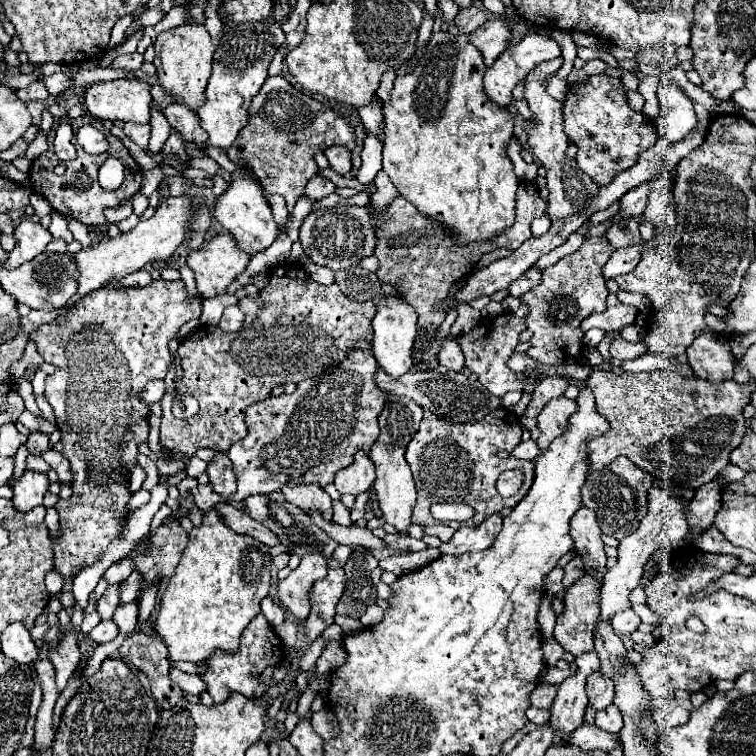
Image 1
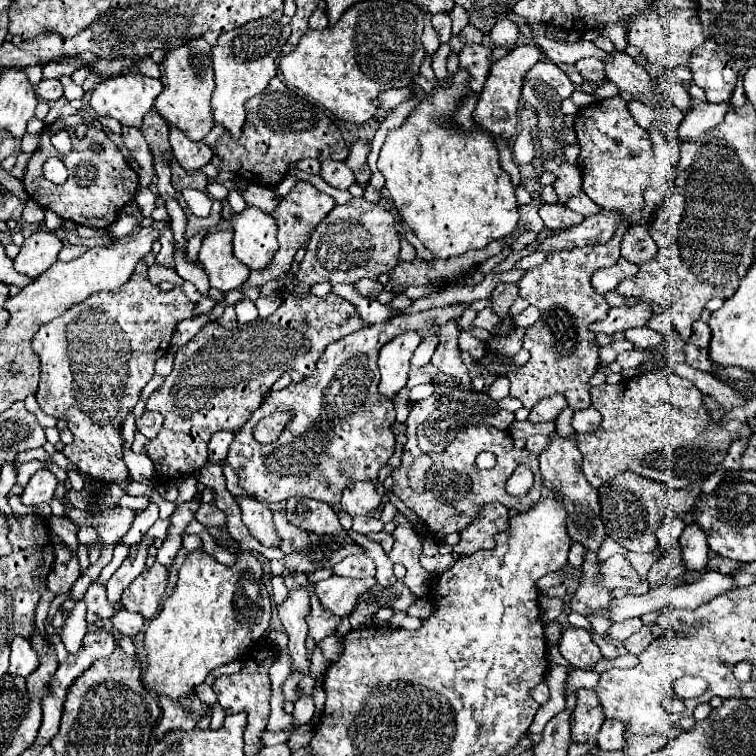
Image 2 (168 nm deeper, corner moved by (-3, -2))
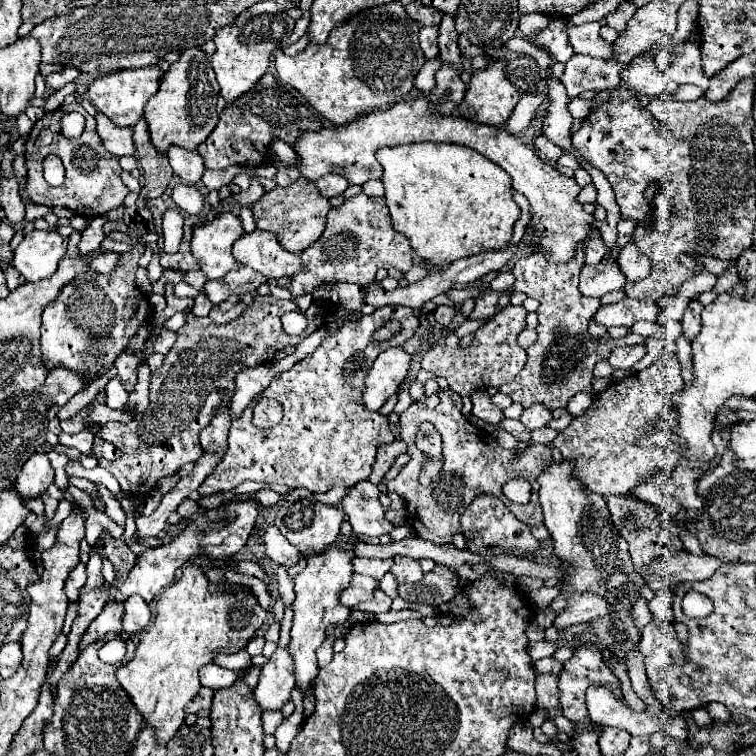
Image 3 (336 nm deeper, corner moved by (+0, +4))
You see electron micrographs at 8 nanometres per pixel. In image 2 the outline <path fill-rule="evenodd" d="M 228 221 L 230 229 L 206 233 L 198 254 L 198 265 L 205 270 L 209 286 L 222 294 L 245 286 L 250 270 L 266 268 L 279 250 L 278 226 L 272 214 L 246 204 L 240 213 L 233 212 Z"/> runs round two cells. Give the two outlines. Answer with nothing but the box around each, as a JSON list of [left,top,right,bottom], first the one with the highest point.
[[229,204,279,270],[198,229,250,292]]

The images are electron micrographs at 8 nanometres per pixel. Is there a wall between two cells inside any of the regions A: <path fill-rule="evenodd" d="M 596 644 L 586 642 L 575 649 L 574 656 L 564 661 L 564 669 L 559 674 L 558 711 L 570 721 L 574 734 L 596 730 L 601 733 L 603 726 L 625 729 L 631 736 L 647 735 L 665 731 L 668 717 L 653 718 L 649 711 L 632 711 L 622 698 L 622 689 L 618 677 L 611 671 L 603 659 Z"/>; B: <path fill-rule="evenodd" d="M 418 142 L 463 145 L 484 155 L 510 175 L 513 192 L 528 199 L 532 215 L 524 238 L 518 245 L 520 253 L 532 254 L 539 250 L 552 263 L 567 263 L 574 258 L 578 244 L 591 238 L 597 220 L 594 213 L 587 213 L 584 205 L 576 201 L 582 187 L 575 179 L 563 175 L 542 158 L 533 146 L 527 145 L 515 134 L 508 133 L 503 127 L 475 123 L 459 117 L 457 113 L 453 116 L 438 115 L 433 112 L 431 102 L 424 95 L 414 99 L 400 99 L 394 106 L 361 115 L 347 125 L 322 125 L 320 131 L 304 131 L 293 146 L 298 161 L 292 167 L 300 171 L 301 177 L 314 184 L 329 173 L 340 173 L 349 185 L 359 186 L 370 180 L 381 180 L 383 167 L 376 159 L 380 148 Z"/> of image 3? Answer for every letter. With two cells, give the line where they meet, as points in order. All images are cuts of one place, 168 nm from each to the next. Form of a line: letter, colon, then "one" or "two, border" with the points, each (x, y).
A: two, border (621, 698), (602, 683), (593, 683), (585, 691), (587, 714), (602, 726)
B: one

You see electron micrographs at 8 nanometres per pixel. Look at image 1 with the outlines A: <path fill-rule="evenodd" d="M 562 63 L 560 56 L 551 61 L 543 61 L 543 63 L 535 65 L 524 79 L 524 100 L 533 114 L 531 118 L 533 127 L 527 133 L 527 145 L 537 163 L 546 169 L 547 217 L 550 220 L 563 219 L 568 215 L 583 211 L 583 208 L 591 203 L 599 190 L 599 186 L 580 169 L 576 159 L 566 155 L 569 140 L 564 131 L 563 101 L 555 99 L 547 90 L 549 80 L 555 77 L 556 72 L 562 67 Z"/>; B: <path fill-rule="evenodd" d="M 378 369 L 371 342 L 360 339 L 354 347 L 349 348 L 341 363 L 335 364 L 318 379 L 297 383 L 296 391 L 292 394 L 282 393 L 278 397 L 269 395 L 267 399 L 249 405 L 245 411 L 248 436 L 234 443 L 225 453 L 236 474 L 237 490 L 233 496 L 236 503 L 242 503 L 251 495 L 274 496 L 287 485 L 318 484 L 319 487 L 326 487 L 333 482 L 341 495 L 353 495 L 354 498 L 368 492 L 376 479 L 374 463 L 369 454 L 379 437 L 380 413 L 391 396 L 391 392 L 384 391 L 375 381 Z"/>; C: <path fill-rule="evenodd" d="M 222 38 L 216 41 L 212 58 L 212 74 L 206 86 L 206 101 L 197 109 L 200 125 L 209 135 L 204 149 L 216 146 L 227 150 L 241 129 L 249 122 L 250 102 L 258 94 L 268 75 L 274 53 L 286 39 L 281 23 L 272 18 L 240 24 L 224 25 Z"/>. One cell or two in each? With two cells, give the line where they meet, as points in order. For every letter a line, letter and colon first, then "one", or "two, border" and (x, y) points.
A: one
B: two, border (368, 455), (363, 451), (359, 451), (353, 457), (350, 464), (335, 474), (333, 481)
C: one

